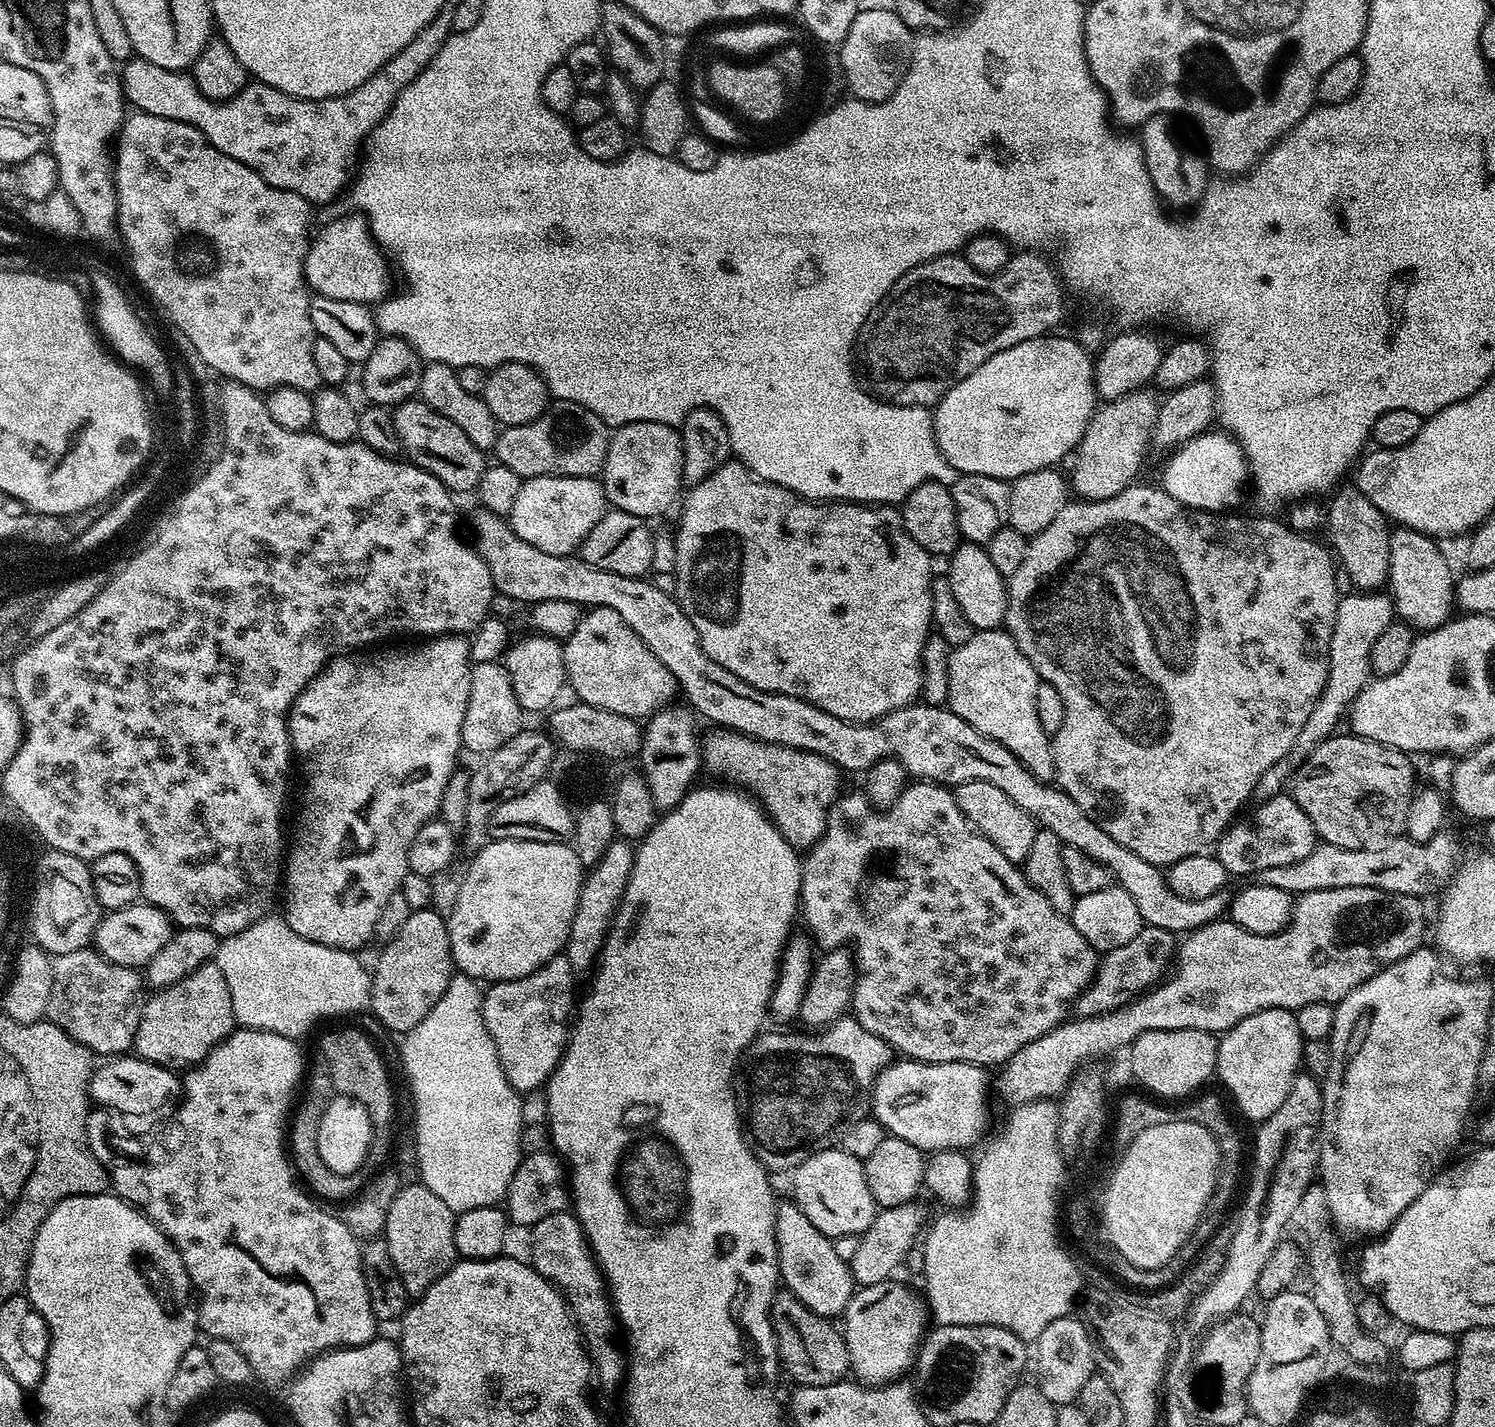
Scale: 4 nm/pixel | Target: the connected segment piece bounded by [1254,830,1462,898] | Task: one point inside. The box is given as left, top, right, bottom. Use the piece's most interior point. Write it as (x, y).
(1420, 869)

